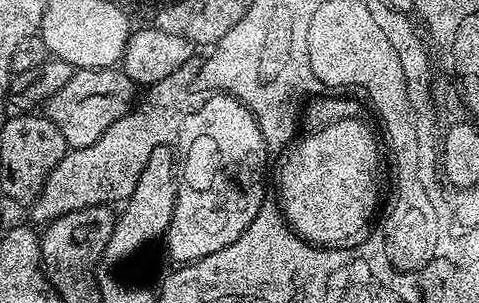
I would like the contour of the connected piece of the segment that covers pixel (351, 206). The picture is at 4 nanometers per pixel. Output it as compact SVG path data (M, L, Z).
M338 120L315 129L312 135L299 139L291 148L292 158L282 172L282 191L276 194L279 210L287 225L299 238L311 245L326 248L344 246L362 224L364 216L370 215L372 202L380 202L378 192L378 142L370 134L364 120Z

